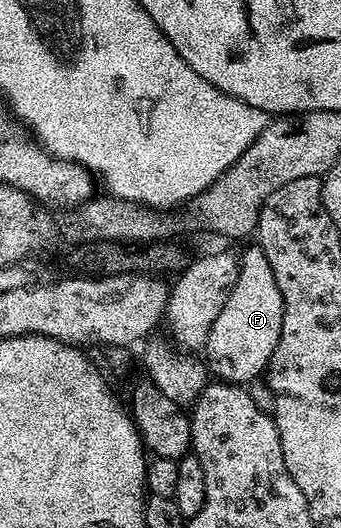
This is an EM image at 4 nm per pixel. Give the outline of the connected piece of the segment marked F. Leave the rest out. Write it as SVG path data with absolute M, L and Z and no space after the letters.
M251 245L246 252L241 252L238 263L236 283L207 335L204 362L215 380L249 385L269 367L272 353L280 341L282 298L272 265L268 265L268 257L264 257L261 247Z

